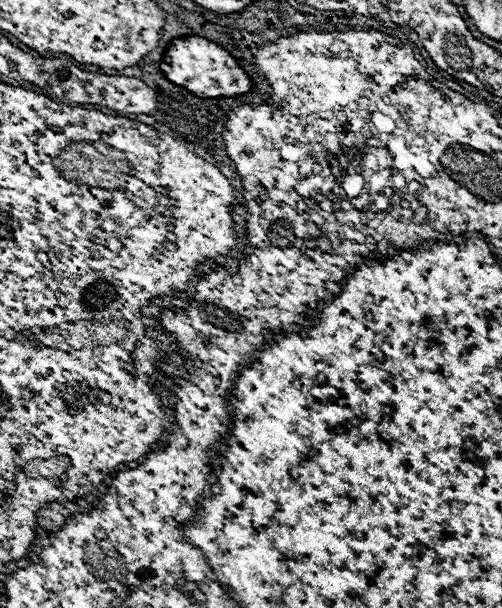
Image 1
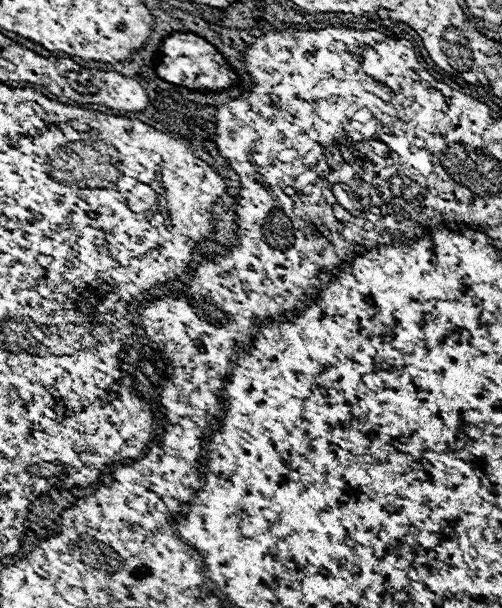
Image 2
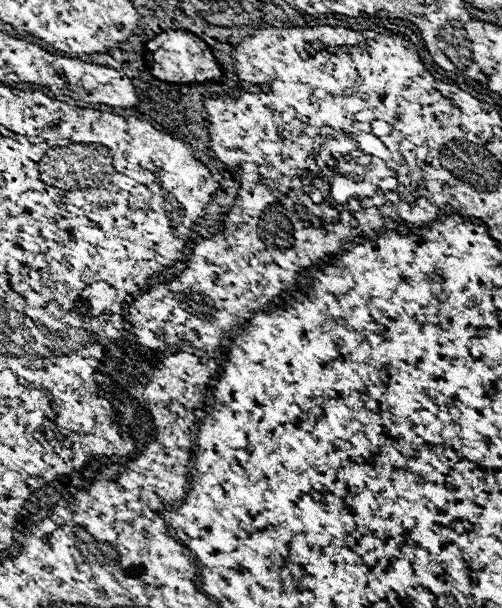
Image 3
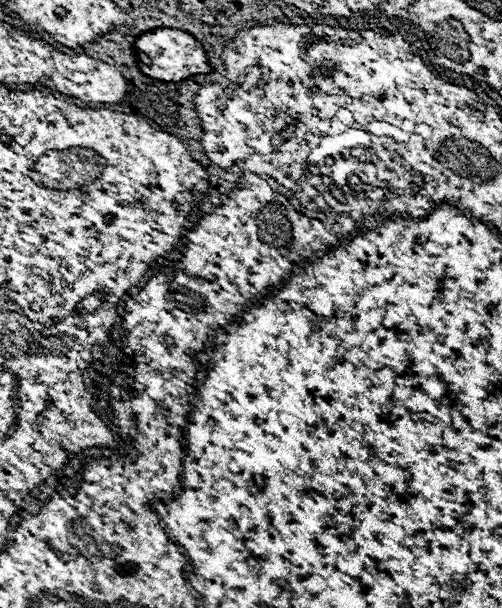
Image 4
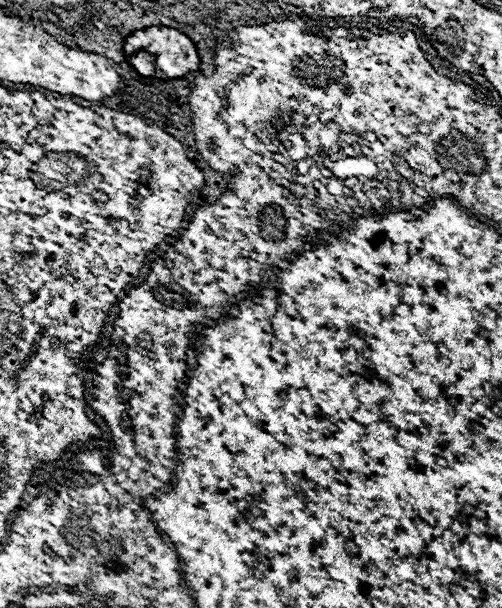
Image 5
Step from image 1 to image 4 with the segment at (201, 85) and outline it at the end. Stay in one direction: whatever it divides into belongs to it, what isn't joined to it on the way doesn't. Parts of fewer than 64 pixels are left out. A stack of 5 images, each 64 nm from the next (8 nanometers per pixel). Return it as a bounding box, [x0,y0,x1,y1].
[134,28,210,82]

